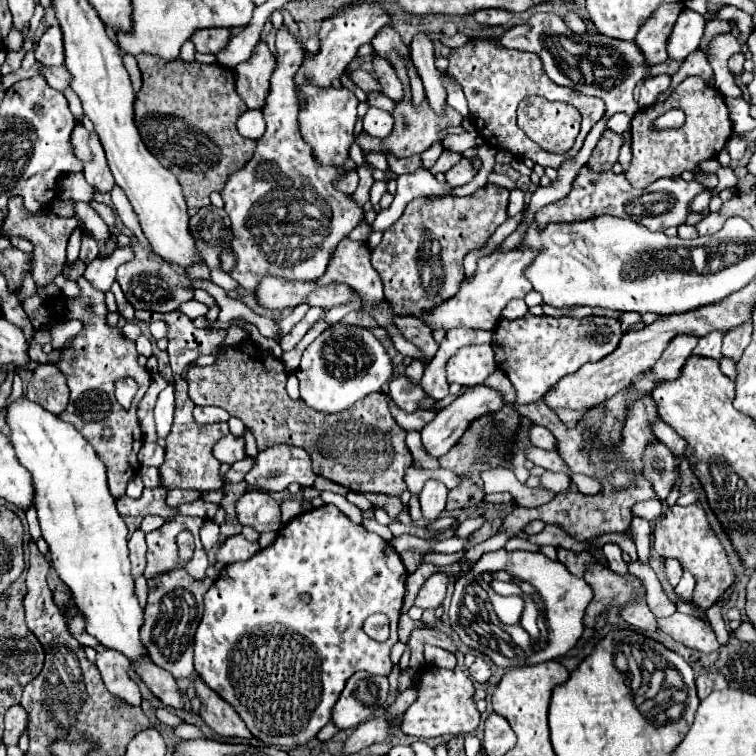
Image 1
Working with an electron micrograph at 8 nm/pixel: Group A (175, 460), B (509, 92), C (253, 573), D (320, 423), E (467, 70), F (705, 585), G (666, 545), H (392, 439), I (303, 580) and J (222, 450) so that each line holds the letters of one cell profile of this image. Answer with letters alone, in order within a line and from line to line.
A
B E
C I
D H
F G
J

